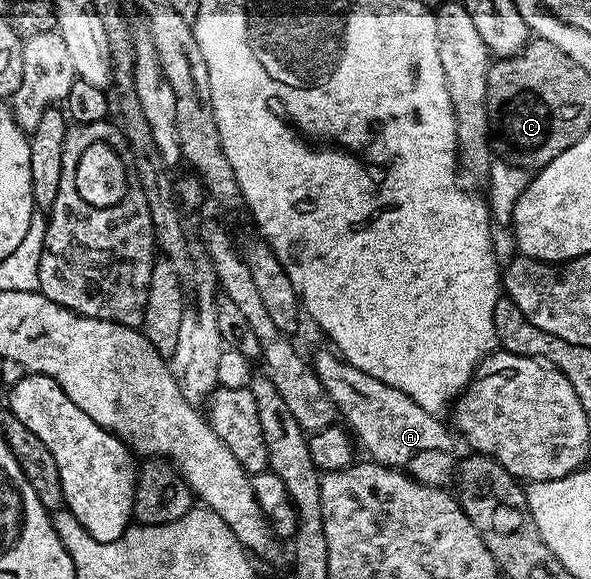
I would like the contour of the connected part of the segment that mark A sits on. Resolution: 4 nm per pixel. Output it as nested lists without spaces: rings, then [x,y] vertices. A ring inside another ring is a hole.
[[[327,350],[312,354],[311,361],[340,417],[358,443],[362,443],[369,452],[368,457],[372,461],[402,470],[427,486],[443,488],[452,476],[454,479],[459,460],[458,454],[455,454],[454,435],[447,432],[436,415],[427,413],[406,393],[360,372],[357,367]]]

